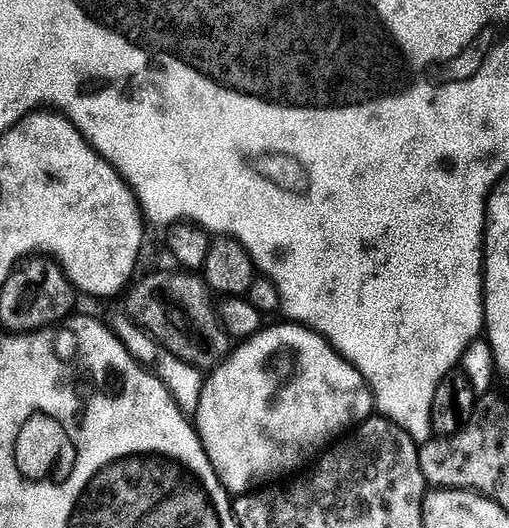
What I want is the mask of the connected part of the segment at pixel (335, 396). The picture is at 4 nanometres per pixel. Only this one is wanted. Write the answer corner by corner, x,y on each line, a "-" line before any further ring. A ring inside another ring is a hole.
285,321
282,322
282,324
282,327
266,326
261,334
252,335
250,339
244,340
244,342
238,346
241,348
239,348
222,367
220,364
220,366
204,380
201,389
201,400
199,401
199,409
195,416
197,434
201,436
201,444
207,453
207,457
211,461
211,465
215,469
215,473
219,477
219,481
225,486
230,496
233,497
248,495
251,491
256,491
264,488
266,485
272,484
274,480
276,480
273,479
276,475
289,477
294,473
300,472
310,460
320,456
330,444
340,440
346,433
352,432
354,429
360,427
375,411
373,394
369,388
369,382
359,373
359,369
352,367
324,337
310,331
308,327
302,327
292,321

